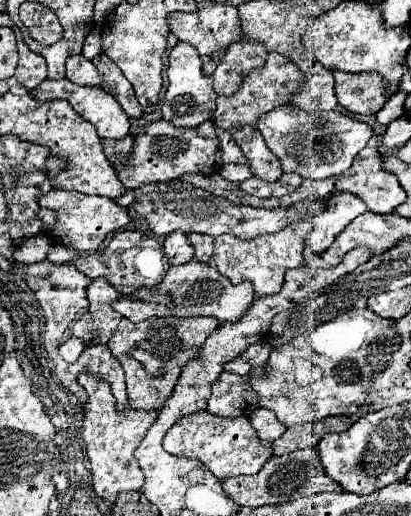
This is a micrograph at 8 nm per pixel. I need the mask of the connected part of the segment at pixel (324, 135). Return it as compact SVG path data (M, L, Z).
M292 104L278 106L258 118L258 130L266 146L278 156L284 172L296 172L302 178L328 178L338 176L352 166L352 160L368 144L372 128L342 112L316 112L308 114Z

